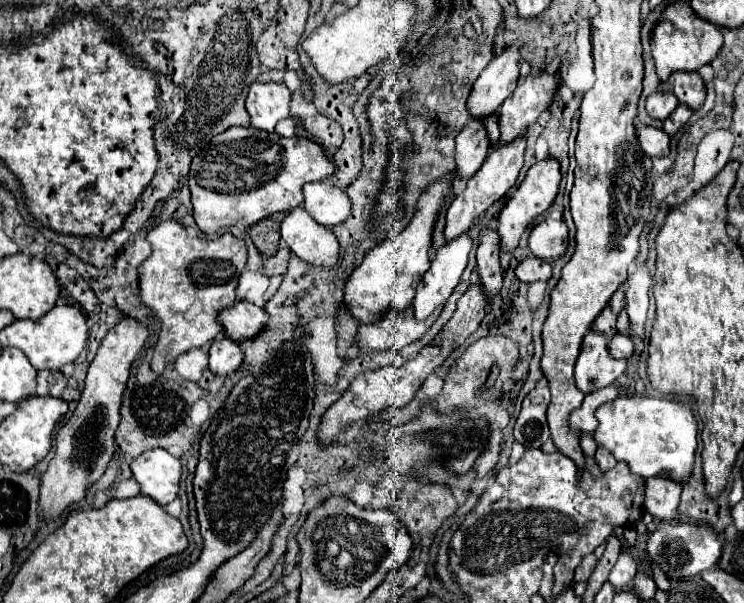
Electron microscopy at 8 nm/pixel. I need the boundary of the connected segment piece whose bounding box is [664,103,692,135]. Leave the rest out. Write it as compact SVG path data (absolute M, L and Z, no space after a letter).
M680 103L680 107L674 109L674 113L670 113L670 117L664 121L664 131L668 135L674 135L680 127L686 125L686 121L690 119L690 115L692 115L692 109L688 105Z

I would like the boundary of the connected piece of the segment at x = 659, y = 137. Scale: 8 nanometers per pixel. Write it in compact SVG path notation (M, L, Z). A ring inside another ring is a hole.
M646 125L646 127L638 127L636 129L638 133L638 141L640 141L640 147L642 151L648 155L648 157L660 157L660 155L668 155L668 145L670 145L670 137L658 129L658 127L652 127L652 125Z

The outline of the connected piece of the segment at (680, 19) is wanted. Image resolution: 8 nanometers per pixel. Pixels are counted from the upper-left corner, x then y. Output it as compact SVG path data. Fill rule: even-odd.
M668 5L652 29L652 57L656 61L656 73L660 81L666 81L676 71L698 71L702 65L710 63L722 47L722 33L716 25L698 19L692 11ZM698 29L698 35L694 33Z

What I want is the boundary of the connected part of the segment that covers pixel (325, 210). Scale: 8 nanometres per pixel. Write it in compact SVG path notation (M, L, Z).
M326 181L304 185L304 207L324 227L334 227L350 215L348 195Z

